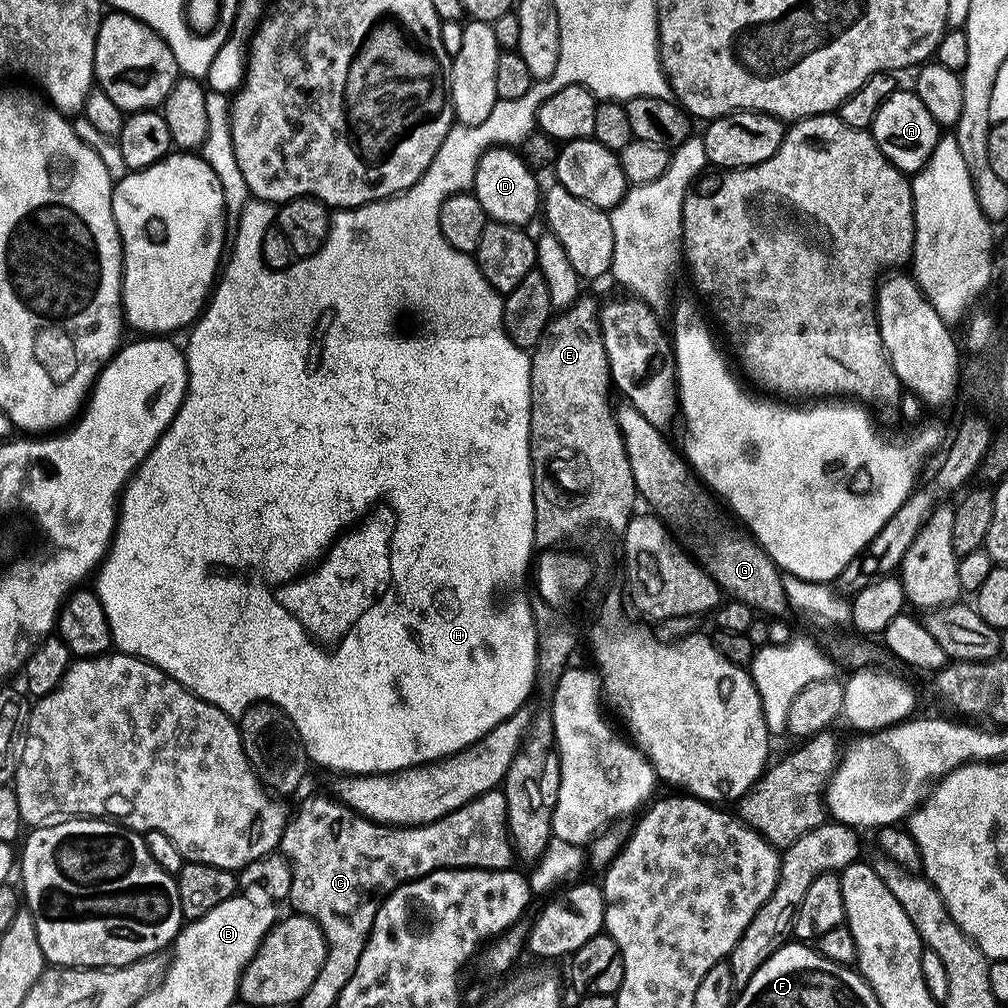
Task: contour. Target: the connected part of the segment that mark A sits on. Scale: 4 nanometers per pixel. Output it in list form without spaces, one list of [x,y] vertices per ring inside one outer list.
[[[912,90],[894,93],[886,106],[878,110],[878,118],[874,118],[870,131],[885,158],[905,174],[923,170],[942,139],[941,124],[936,121],[934,114],[930,114],[930,110],[926,110],[926,102],[922,102],[922,98],[918,98]]]

